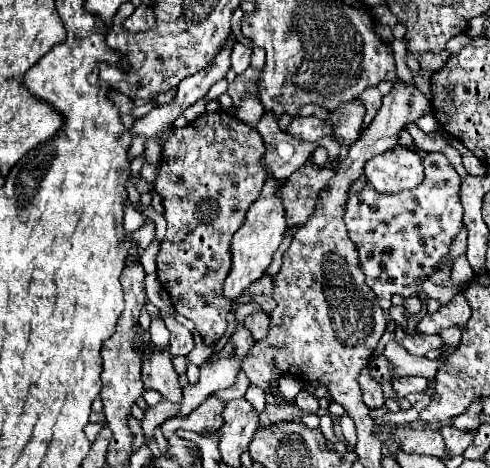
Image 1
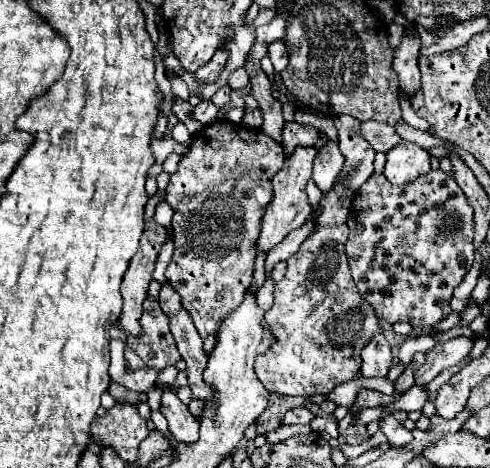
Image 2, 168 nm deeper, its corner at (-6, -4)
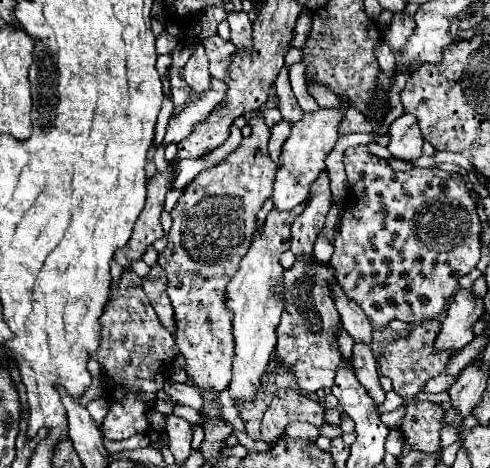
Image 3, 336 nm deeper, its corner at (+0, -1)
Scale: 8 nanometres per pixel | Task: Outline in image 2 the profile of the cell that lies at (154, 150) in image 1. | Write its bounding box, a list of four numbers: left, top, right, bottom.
[193,101,217,125]

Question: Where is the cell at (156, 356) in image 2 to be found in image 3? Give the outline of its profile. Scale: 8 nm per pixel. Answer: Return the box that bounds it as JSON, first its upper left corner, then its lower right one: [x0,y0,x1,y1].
[93,272,177,440]

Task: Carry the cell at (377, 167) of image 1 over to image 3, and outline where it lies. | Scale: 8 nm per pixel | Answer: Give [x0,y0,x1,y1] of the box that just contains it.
[389,114,423,160]

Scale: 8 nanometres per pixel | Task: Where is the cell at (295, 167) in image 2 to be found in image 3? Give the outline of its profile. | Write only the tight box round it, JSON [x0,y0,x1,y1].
[273,98,347,210]

